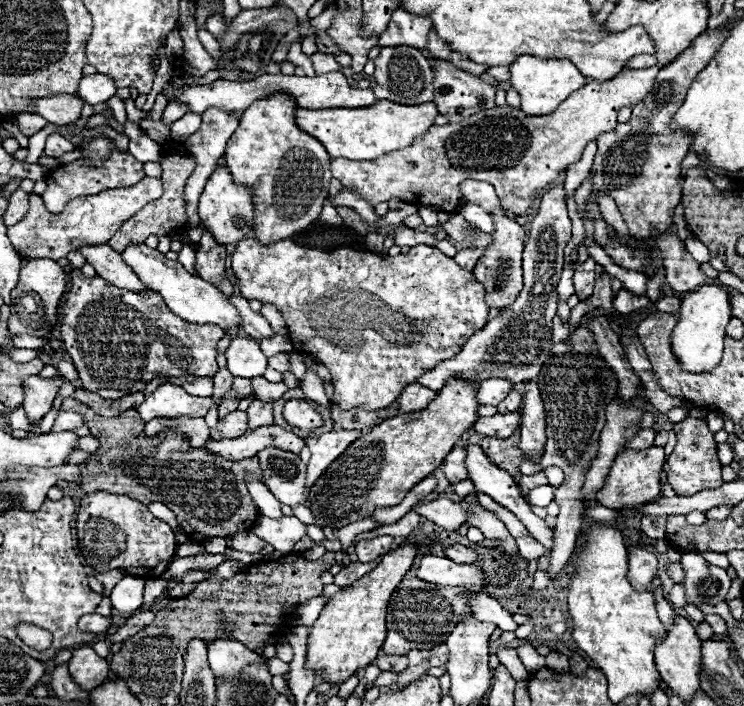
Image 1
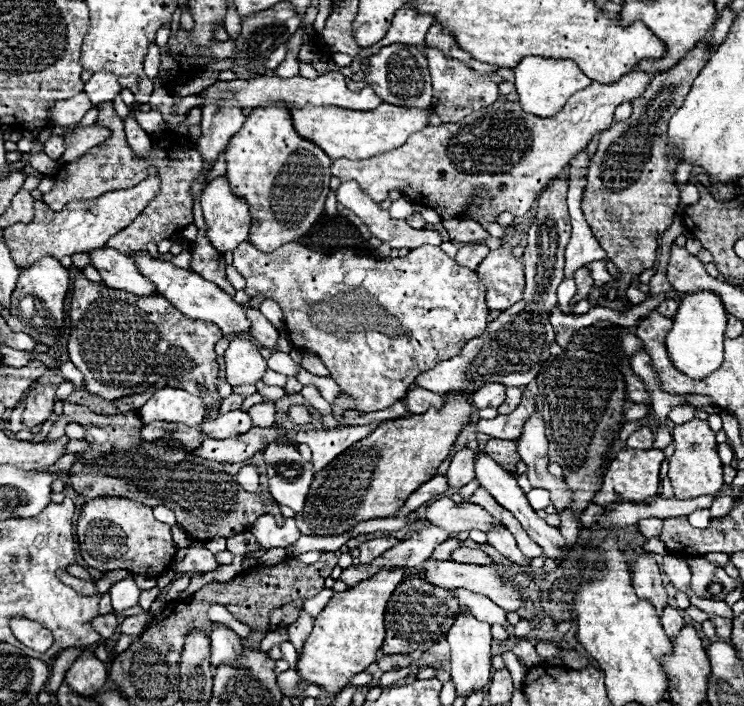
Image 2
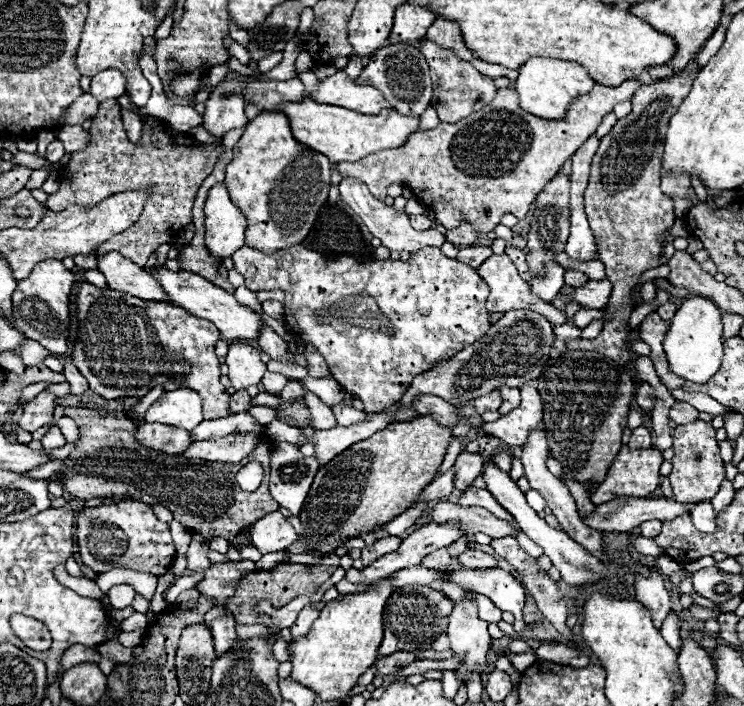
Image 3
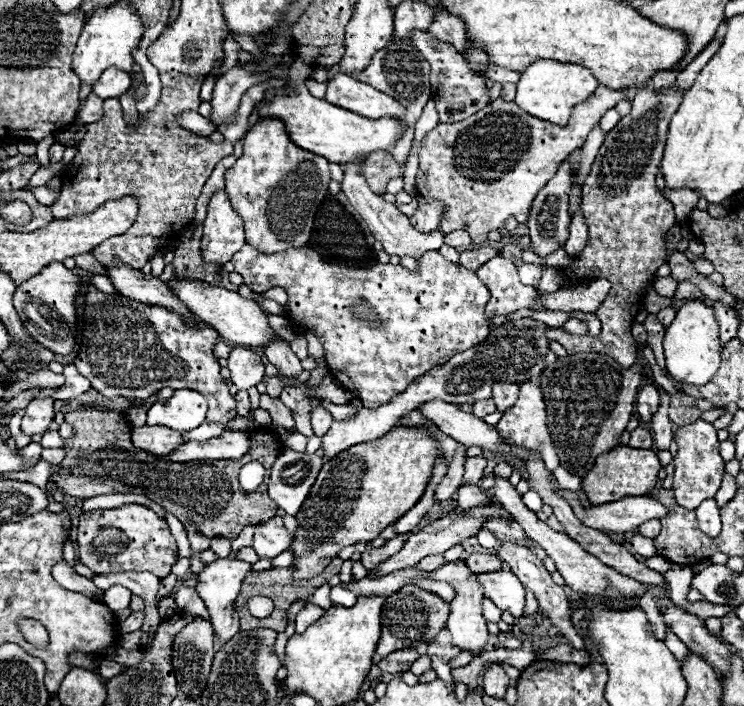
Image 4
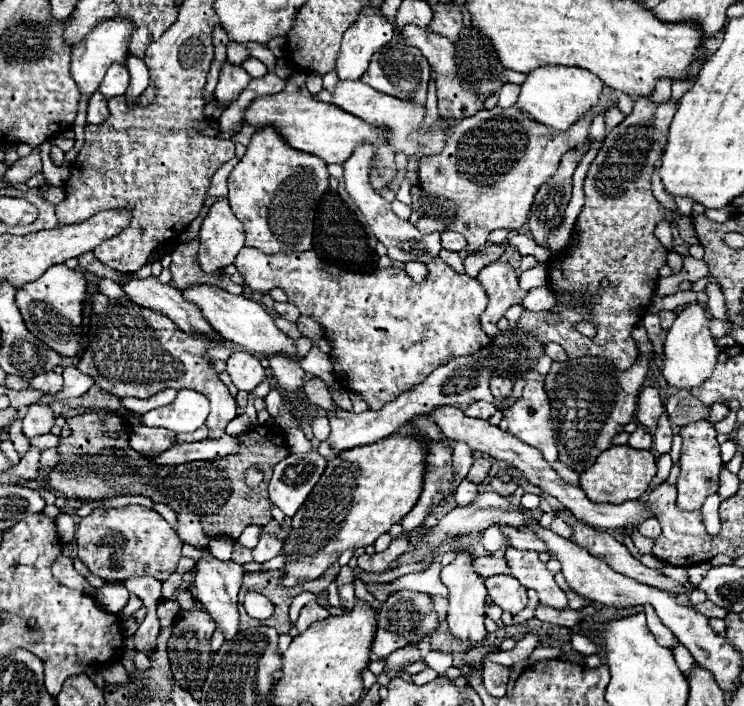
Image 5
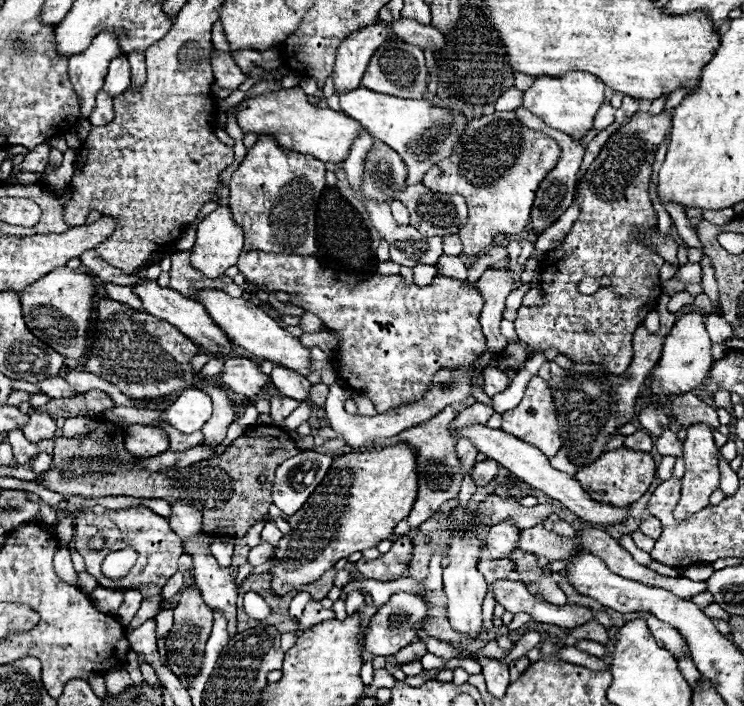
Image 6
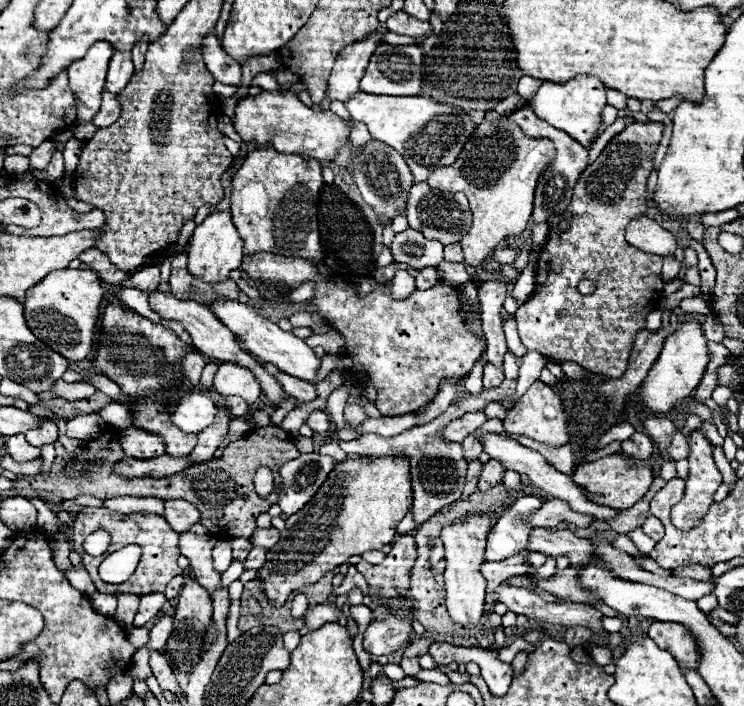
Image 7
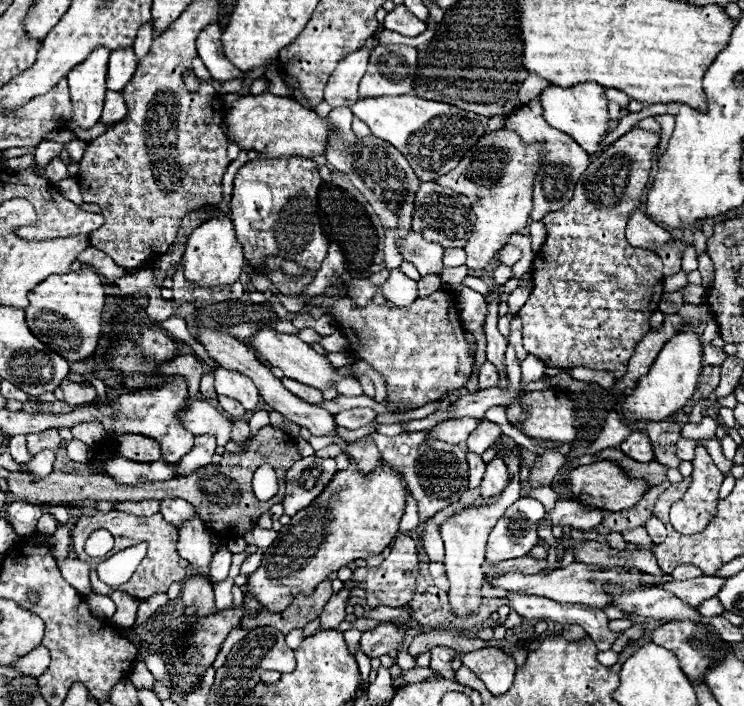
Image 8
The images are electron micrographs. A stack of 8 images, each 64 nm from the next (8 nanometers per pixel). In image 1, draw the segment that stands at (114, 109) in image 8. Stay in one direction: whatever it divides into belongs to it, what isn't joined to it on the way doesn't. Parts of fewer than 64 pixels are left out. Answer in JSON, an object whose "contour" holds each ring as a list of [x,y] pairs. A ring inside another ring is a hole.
{"contour":[[[58,94],[34,100],[36,114],[44,116],[50,124],[56,126],[66,126],[76,122],[82,114],[84,104],[86,102],[82,102],[82,98],[76,98],[76,94]]]}

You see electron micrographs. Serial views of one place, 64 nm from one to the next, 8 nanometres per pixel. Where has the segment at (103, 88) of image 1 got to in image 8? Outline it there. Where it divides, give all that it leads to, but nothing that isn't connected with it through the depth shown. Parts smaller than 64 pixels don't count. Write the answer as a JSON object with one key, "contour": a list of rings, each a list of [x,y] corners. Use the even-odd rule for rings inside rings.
{"contour":[[[132,46],[122,50],[112,50],[110,62],[108,62],[108,78],[106,78],[108,90],[116,90],[116,92],[124,90],[124,86],[132,80],[136,66],[138,66],[138,60],[134,56]]]}

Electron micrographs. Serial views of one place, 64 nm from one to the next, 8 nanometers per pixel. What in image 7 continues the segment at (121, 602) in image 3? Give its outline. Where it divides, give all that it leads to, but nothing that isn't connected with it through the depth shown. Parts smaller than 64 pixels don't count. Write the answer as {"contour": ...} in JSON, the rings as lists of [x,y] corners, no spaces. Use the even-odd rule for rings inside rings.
{"contour":[[[94,592],[90,596],[90,602],[92,602],[92,608],[98,612],[98,614],[104,614],[104,616],[112,616],[114,610],[116,610],[116,598],[112,594],[100,594],[100,592]]]}

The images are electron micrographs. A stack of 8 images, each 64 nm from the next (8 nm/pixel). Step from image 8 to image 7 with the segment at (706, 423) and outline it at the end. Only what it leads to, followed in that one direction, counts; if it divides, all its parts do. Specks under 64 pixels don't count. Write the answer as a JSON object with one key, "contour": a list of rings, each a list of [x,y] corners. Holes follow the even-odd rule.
{"contour":[[[702,422],[702,426],[700,426],[698,430],[702,430],[702,436],[706,436],[712,444],[722,446],[724,438],[718,434],[718,430],[716,430],[716,424],[714,424],[714,422]]]}

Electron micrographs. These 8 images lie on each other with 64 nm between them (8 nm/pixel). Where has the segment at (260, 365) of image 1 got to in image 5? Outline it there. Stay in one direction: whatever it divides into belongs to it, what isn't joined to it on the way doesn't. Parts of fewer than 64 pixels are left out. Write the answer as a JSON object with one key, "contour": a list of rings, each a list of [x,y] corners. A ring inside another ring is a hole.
{"contour":[[[236,352],[226,360],[226,372],[232,384],[242,392],[252,392],[258,384],[262,384],[268,376],[260,366],[260,360],[248,352]]]}

